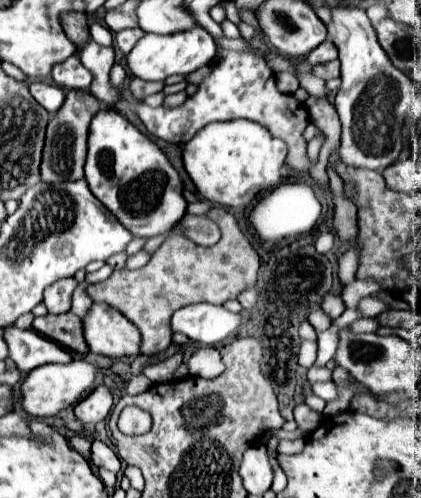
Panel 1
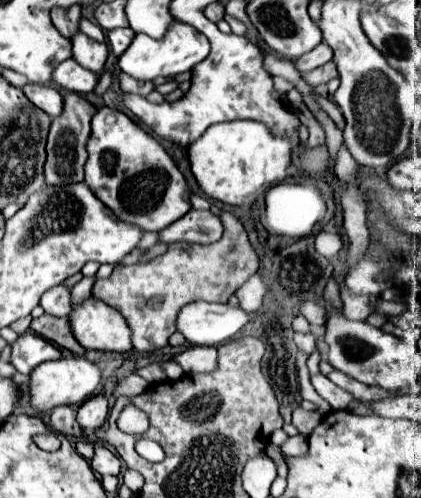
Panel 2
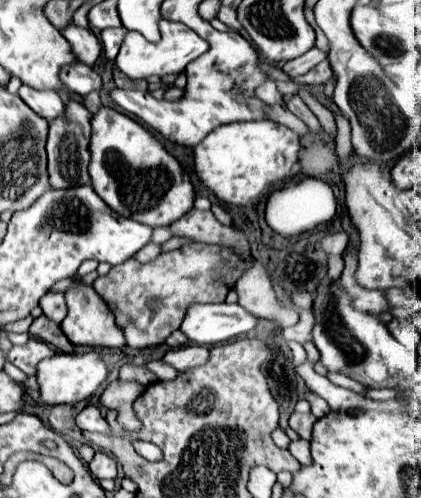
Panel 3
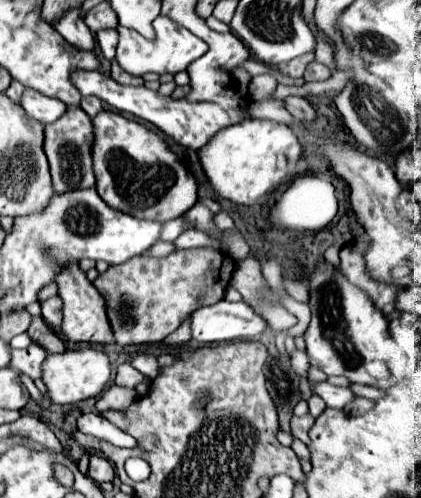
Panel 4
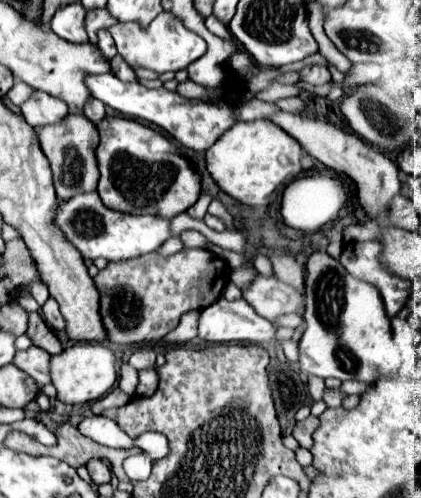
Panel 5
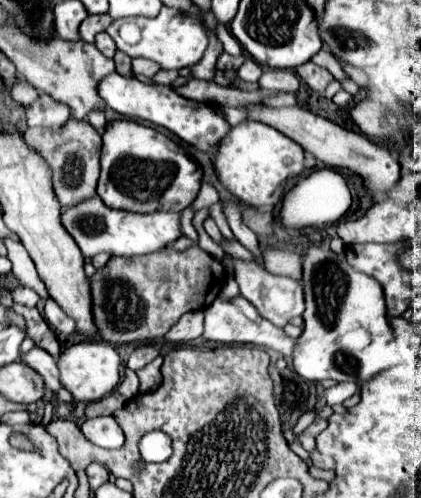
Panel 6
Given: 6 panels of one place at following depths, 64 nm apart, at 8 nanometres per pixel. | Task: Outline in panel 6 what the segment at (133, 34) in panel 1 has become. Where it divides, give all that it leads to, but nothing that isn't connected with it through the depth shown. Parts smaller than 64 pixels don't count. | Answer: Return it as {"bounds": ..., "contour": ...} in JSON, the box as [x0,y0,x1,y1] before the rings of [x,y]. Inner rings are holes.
{"bounds":[94,32,116,58],"contour":[[[100,32],[98,36],[96,36],[96,44],[94,44],[106,58],[112,58],[114,56],[114,52],[116,52],[116,44],[114,44],[114,40],[106,34],[106,32]]]}

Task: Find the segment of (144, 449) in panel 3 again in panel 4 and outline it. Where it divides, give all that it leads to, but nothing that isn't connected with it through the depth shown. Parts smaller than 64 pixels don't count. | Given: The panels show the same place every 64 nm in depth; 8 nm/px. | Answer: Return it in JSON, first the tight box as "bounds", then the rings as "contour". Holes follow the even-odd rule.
{"bounds":[78,414,136,448],"contour":[[[82,414],[78,418],[78,430],[82,434],[94,436],[98,440],[110,442],[120,448],[136,448],[136,438],[132,438],[126,432],[120,432],[120,428],[116,428],[112,422],[108,422],[100,414]]]}

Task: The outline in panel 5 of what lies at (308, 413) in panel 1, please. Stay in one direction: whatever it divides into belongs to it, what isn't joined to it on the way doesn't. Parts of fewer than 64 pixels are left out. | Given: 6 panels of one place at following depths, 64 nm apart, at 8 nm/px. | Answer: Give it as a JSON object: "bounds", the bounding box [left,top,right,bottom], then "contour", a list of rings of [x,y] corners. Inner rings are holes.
{"bounds":[292,416,320,450],"contour":[[[310,416],[308,420],[304,420],[304,422],[298,422],[296,426],[294,426],[294,432],[292,432],[292,436],[298,440],[298,444],[302,446],[302,448],[306,448],[306,450],[310,450],[312,448],[312,434],[316,432],[316,428],[320,426],[320,420],[316,418],[316,416]]]}

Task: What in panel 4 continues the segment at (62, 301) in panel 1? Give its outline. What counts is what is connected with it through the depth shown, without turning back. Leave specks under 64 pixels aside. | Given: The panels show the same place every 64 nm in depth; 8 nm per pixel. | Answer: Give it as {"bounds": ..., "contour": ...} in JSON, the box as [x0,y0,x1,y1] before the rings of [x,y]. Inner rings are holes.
{"bounds":[42,296,62,332],"contour":[[[52,296],[48,298],[46,302],[42,302],[42,318],[58,332],[60,326],[62,326],[62,312],[60,312],[62,304],[60,304],[60,298],[58,296]]]}

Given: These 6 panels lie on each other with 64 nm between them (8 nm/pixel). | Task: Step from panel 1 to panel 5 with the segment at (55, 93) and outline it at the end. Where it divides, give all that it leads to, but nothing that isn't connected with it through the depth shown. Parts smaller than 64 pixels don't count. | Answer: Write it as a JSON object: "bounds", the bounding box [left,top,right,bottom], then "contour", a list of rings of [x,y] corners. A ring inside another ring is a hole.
{"bounds":[20,92,68,128],"contour":[[[34,92],[34,96],[26,100],[20,108],[24,120],[34,128],[46,124],[58,124],[68,116],[68,106],[62,100],[56,100],[44,92]]]}

